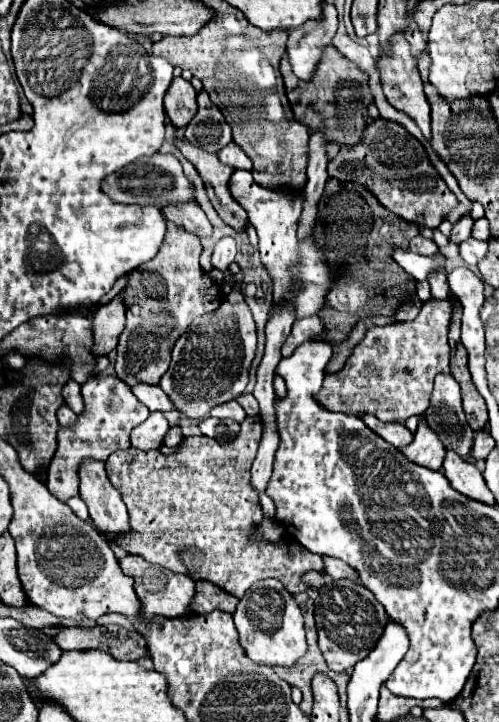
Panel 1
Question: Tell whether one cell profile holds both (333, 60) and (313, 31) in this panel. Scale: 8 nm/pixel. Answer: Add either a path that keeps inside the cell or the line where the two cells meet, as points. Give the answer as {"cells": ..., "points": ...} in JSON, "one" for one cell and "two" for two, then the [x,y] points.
{"cells":"two","points":[[295,74],[301,81],[312,81],[314,78],[315,71],[318,69],[320,60],[322,60],[323,51],[325,51],[327,47],[332,46]]}

